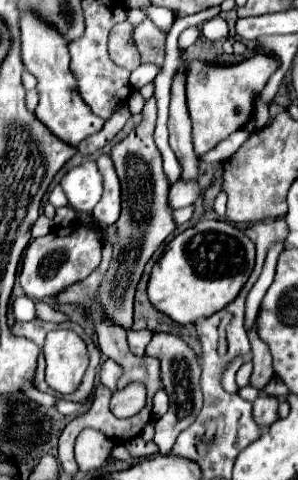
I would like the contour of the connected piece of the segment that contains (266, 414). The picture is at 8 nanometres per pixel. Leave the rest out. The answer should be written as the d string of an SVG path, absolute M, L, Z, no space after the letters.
M260 395L252 405L254 405L254 419L264 429L268 429L278 419L280 399L276 395Z

